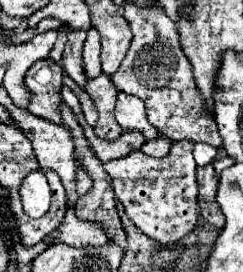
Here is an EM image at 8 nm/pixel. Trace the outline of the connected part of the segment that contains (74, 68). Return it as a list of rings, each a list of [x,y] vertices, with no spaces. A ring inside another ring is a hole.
[[[66,25],[66,31],[68,31],[68,43],[64,49],[64,71],[80,87],[86,87],[88,79],[82,69],[82,51],[86,40],[86,31],[72,31],[68,25]]]

